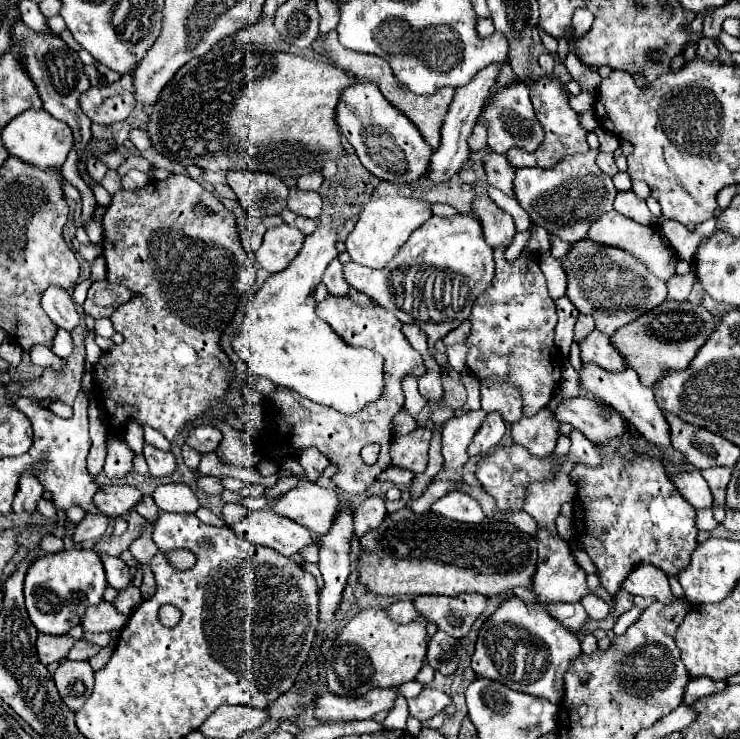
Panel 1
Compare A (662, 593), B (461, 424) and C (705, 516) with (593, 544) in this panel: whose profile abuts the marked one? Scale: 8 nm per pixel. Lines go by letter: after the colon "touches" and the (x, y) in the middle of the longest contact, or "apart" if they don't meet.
A: touches (644, 563)
B: apart
C: touches (695, 522)

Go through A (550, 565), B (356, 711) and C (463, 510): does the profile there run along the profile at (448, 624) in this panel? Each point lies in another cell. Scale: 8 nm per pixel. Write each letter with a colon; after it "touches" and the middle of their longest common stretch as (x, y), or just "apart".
A: apart
B: apart
C: apart

